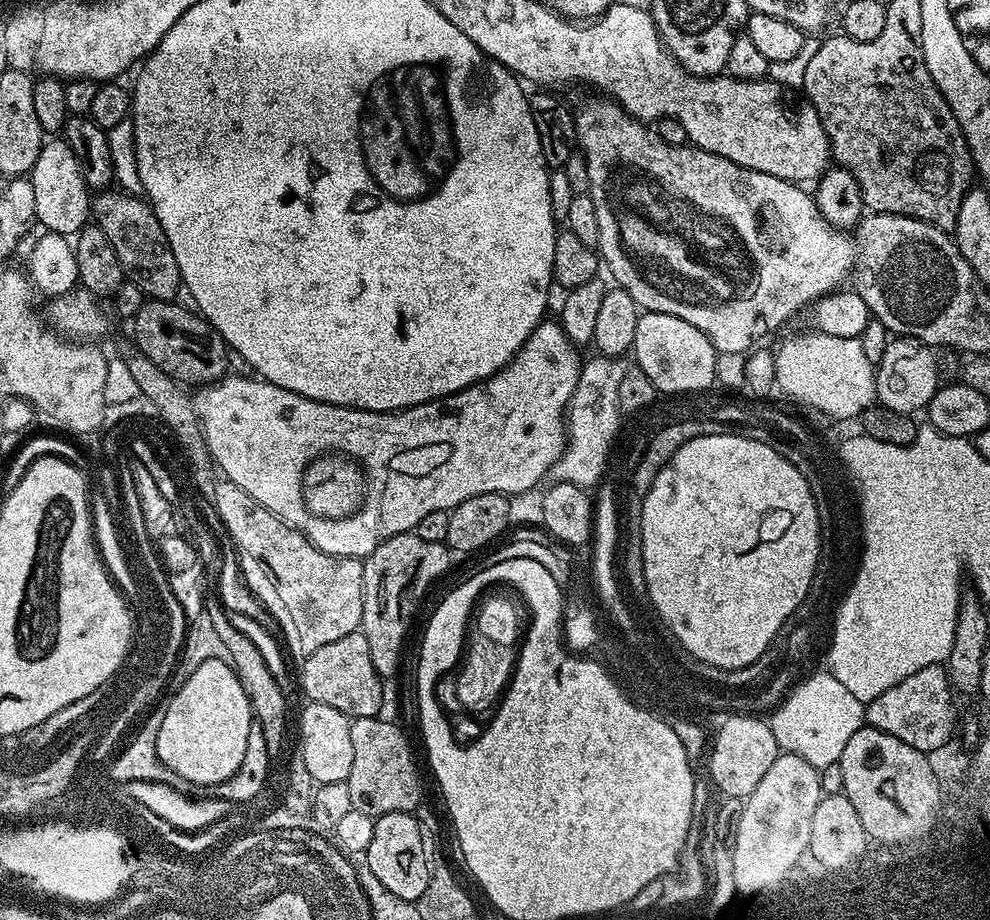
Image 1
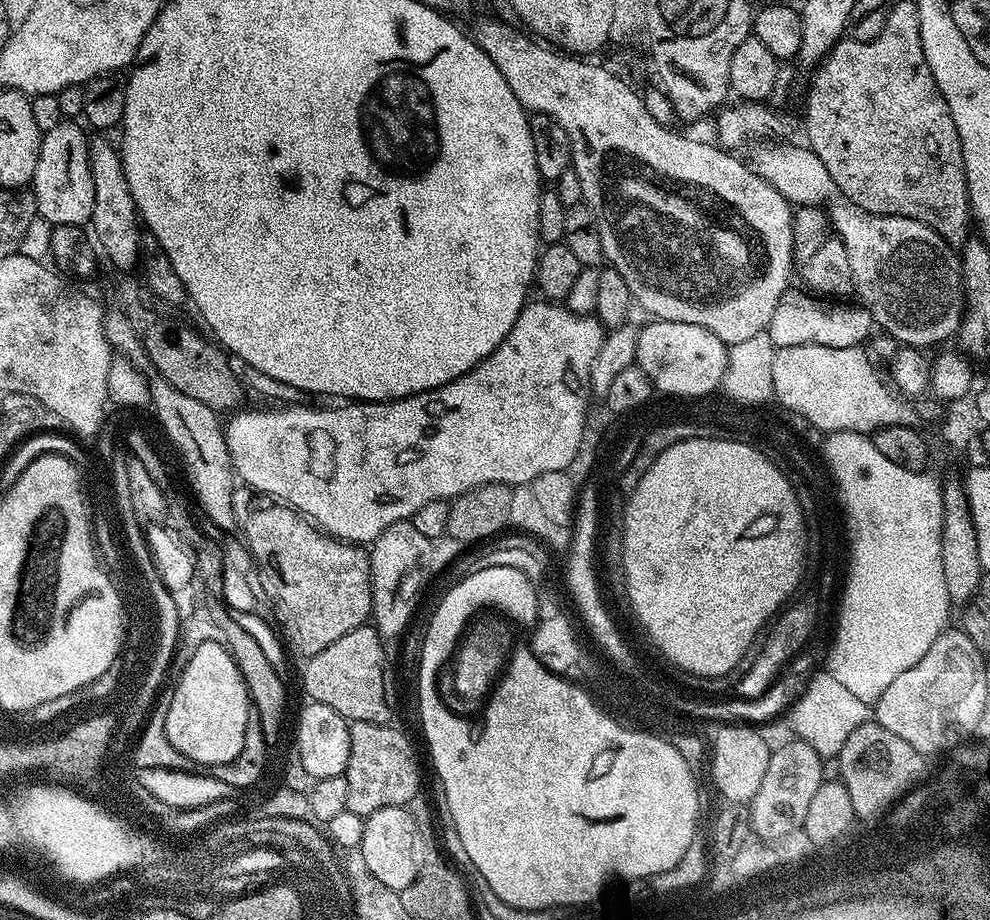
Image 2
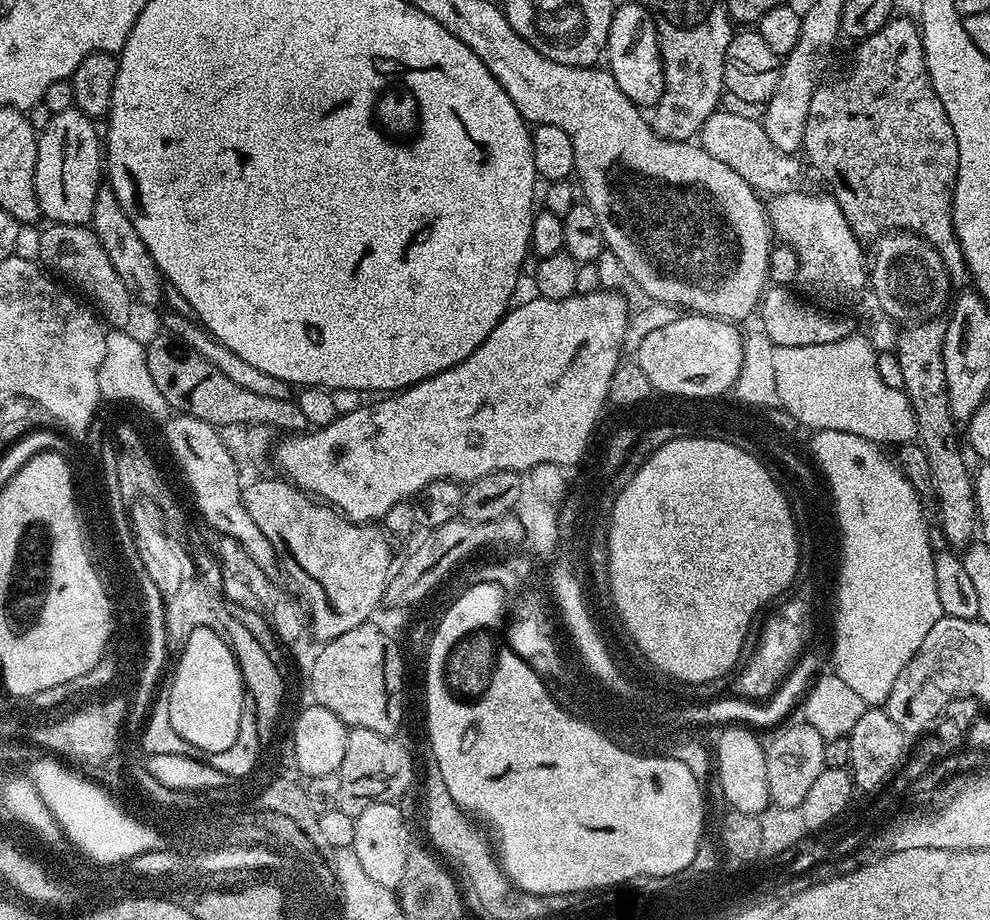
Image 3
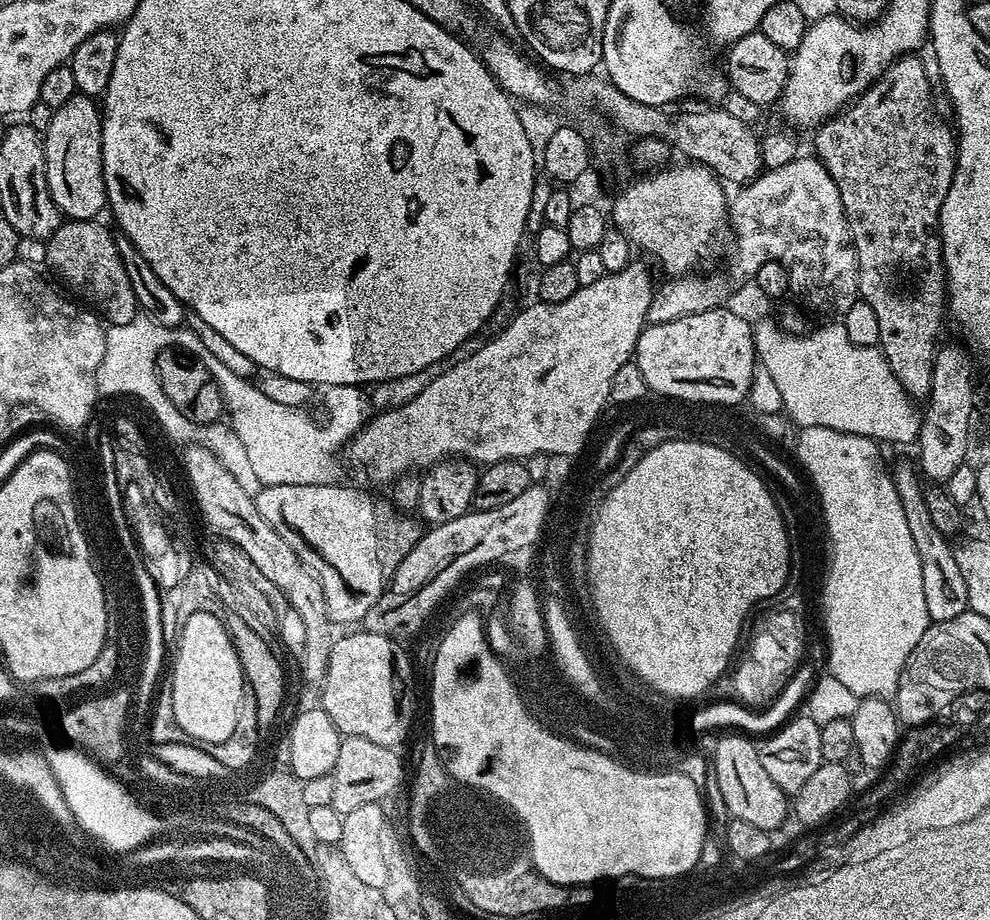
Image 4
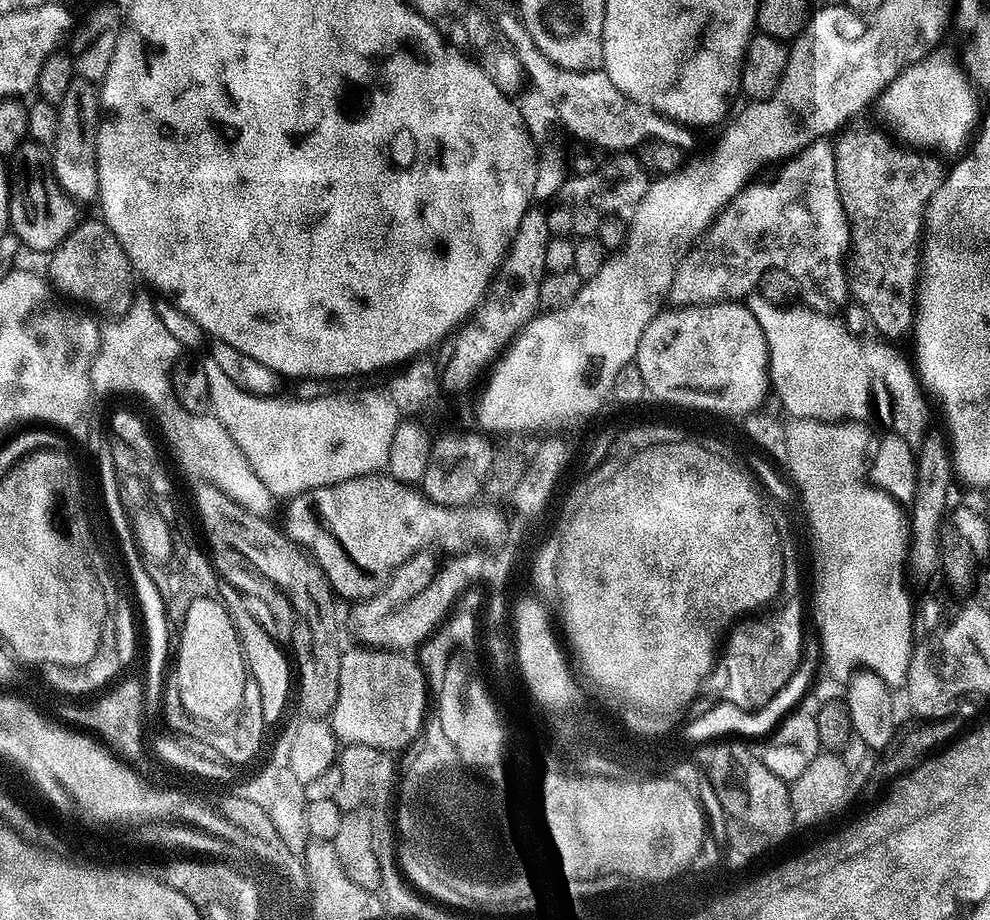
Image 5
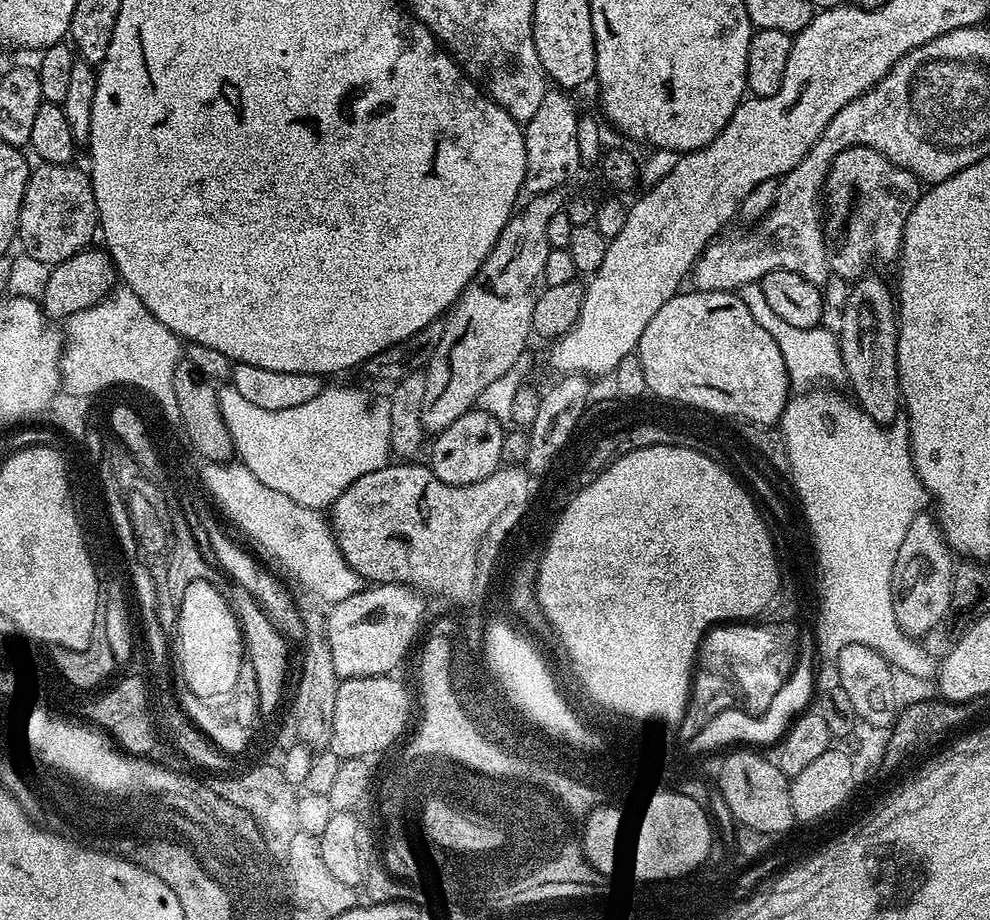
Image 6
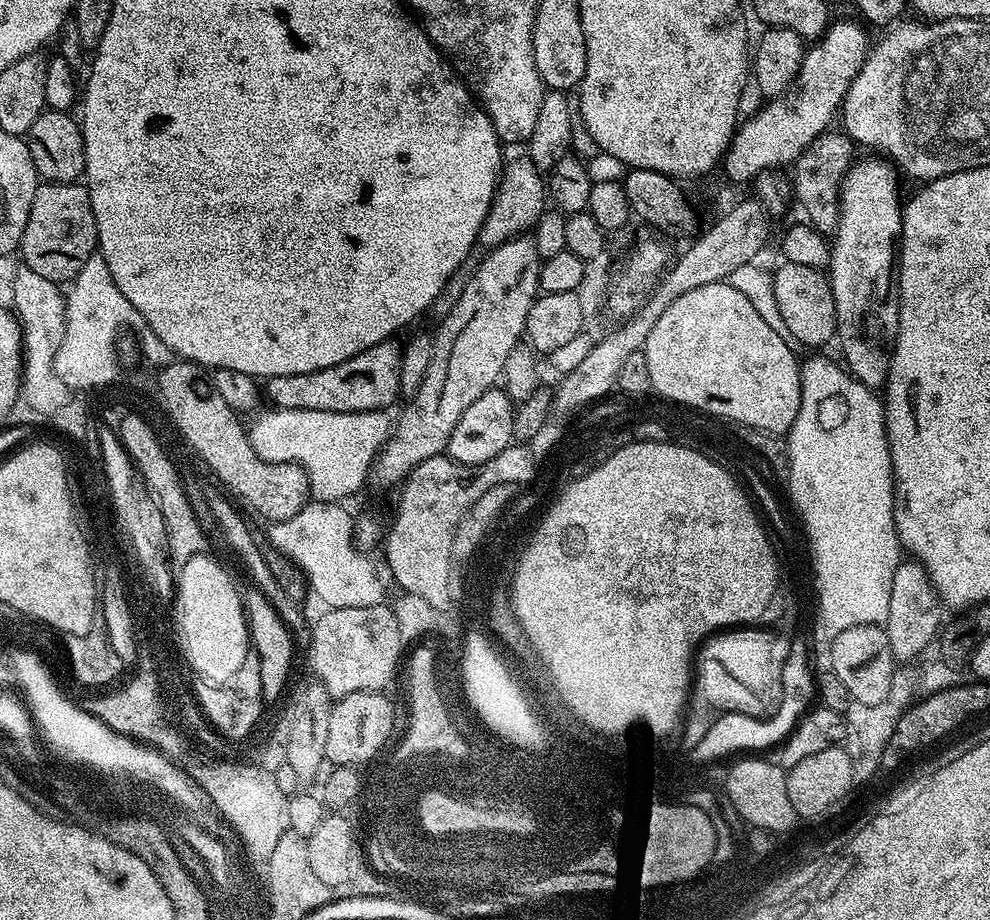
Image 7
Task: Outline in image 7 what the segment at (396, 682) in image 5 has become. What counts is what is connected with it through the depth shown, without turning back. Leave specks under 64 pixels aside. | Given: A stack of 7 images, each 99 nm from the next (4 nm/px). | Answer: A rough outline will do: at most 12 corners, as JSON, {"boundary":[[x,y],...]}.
{"boundary":[[383,691],[332,705],[324,759],[361,766],[392,736],[396,712]]}

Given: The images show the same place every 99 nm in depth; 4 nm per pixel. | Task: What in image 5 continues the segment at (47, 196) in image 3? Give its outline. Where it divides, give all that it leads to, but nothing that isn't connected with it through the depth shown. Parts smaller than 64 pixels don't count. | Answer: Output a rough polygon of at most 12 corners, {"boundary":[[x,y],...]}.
{"boundary":[[74,76],[57,105],[56,180],[72,199],[97,190],[99,89]]}

